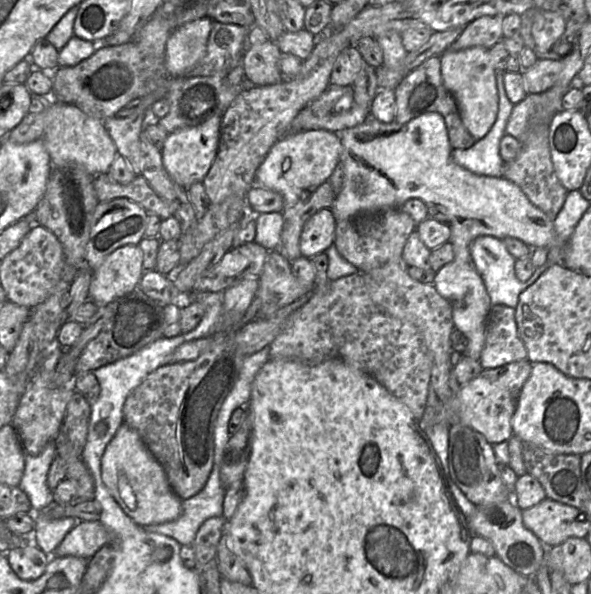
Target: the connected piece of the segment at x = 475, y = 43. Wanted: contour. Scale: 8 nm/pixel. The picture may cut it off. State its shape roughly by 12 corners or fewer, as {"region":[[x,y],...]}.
{"region":[[505,16],[468,23],[447,50],[490,49],[502,40]]}

